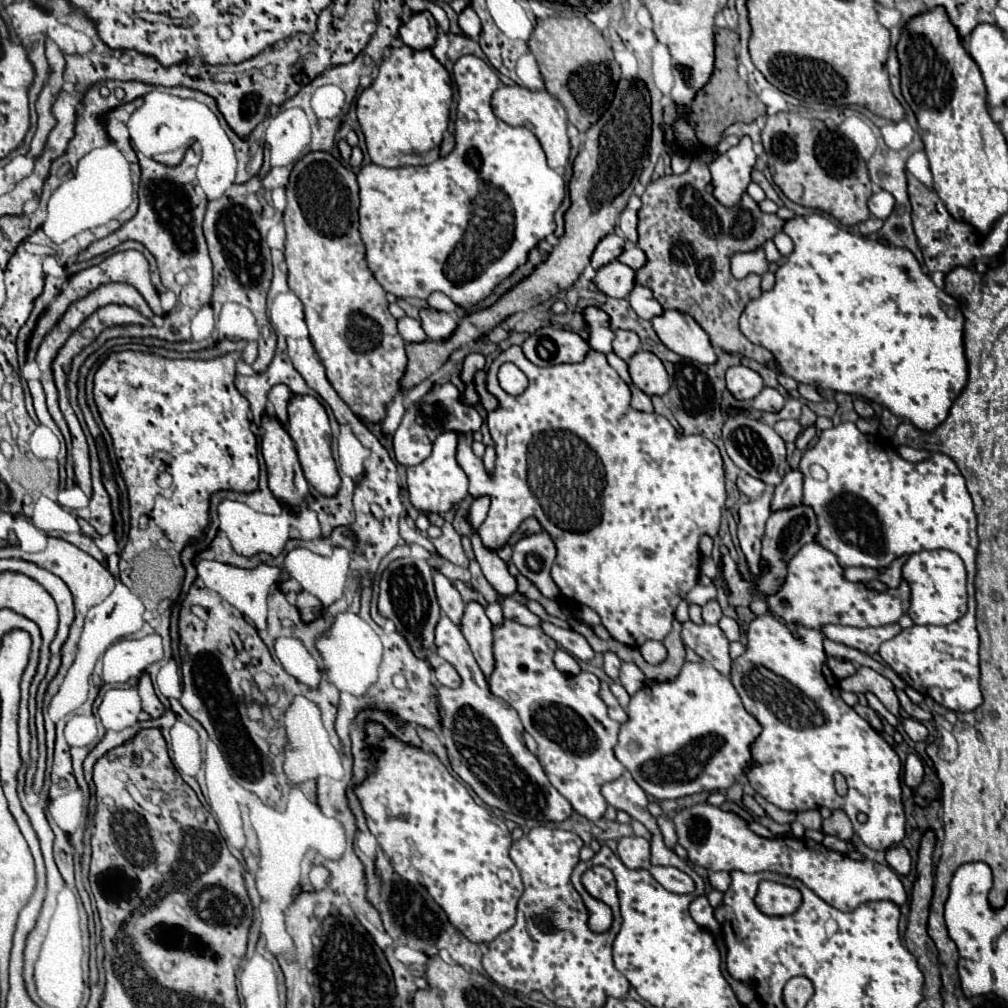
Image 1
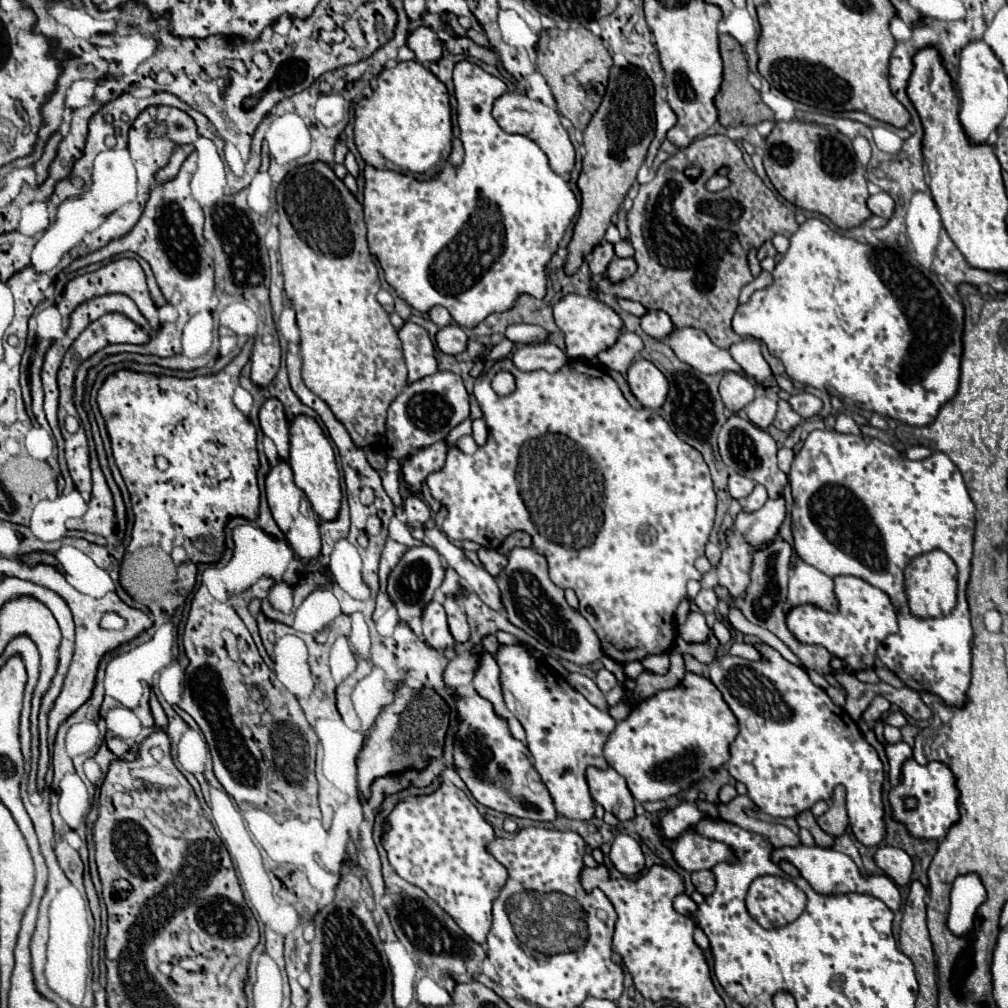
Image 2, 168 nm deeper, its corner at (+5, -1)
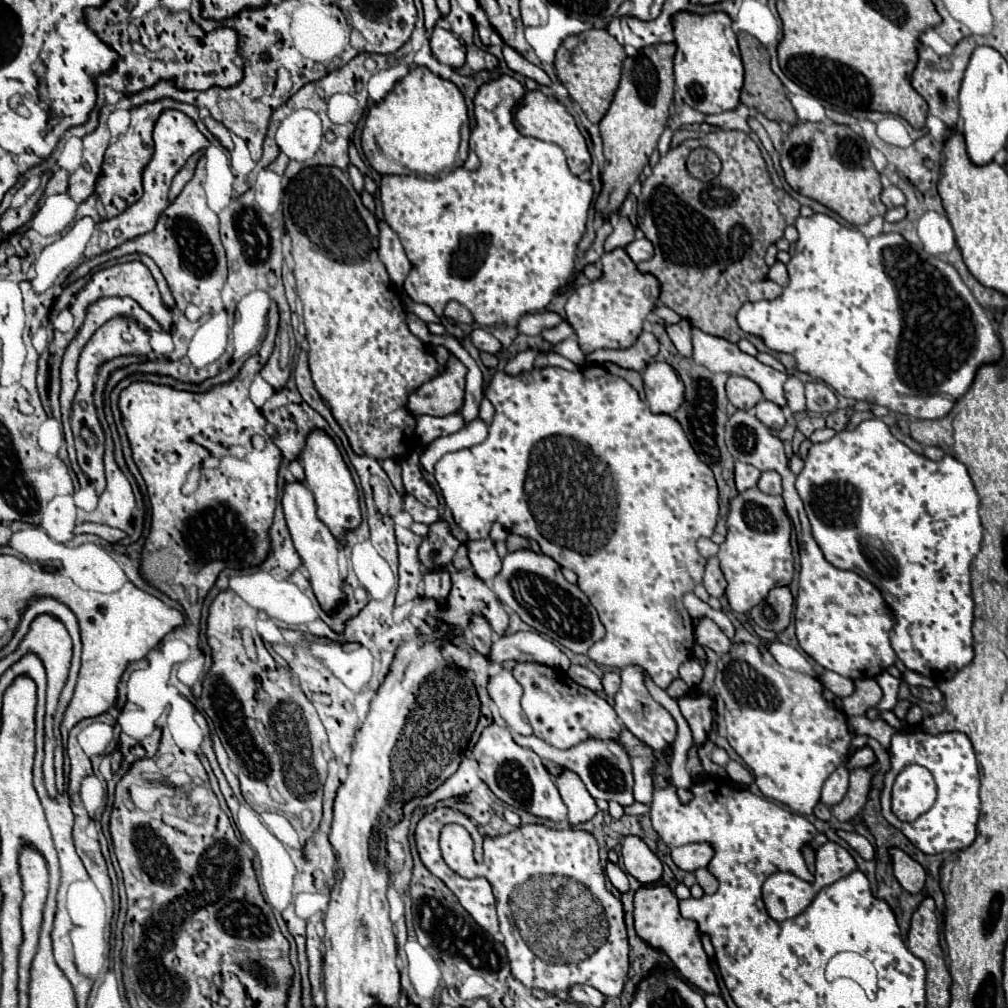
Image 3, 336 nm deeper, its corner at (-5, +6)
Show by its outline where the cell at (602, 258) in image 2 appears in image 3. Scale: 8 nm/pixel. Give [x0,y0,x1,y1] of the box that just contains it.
[566,249,658,353]

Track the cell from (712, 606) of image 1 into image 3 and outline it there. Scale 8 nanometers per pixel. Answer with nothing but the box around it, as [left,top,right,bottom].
[702,557,726,597]

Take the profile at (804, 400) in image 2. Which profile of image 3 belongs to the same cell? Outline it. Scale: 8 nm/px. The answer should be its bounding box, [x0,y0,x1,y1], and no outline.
[806,381,836,413]

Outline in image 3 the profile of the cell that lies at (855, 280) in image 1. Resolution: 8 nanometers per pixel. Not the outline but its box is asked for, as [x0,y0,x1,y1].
[738,213,1002,419]

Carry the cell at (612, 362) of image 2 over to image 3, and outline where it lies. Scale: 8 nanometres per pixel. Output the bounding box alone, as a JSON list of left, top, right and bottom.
[586,331,658,371]

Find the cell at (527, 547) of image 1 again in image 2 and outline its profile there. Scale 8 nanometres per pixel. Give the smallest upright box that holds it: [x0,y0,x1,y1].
[496,548,602,666]

